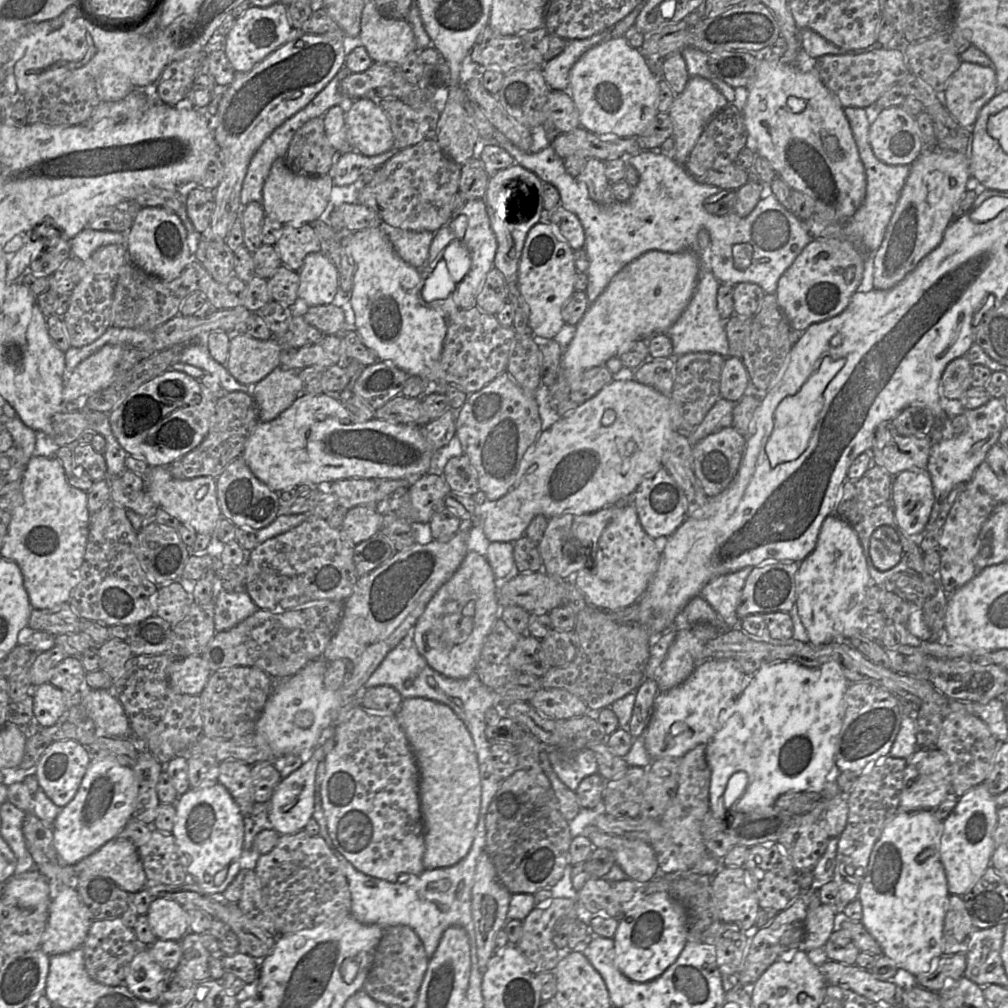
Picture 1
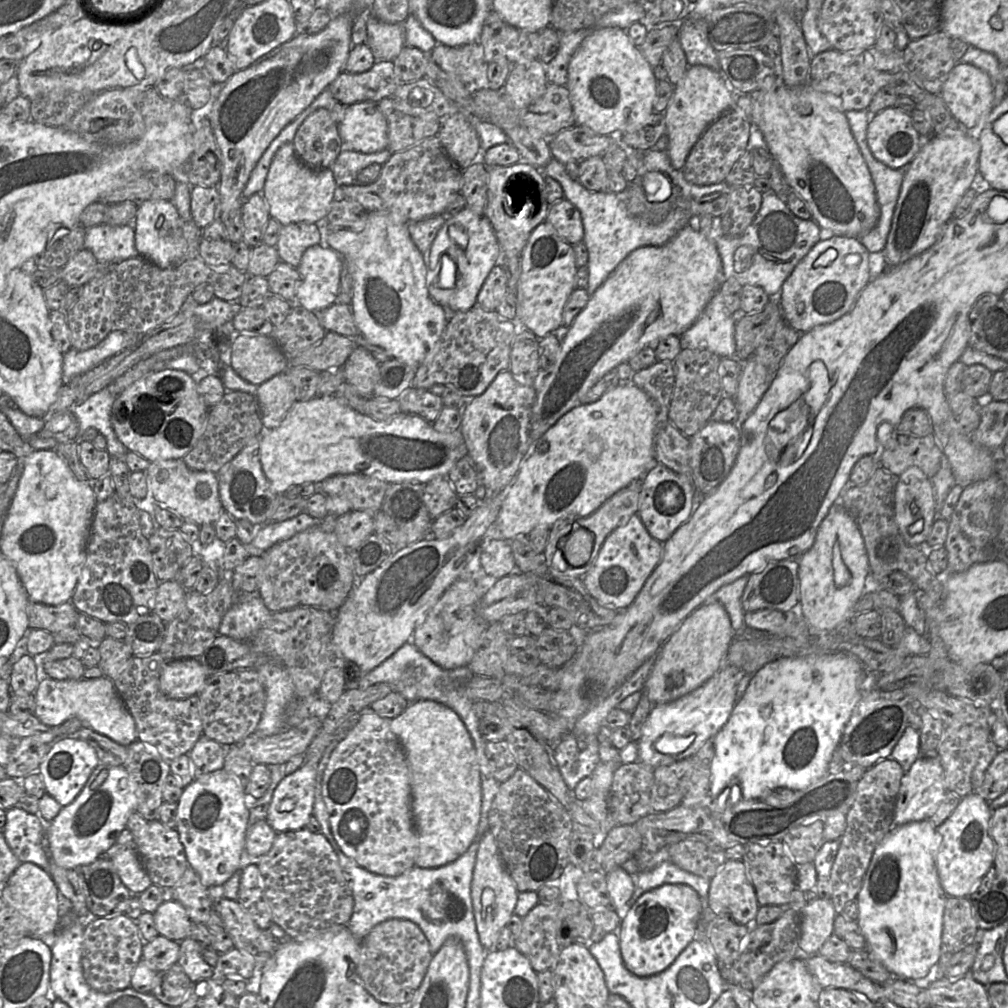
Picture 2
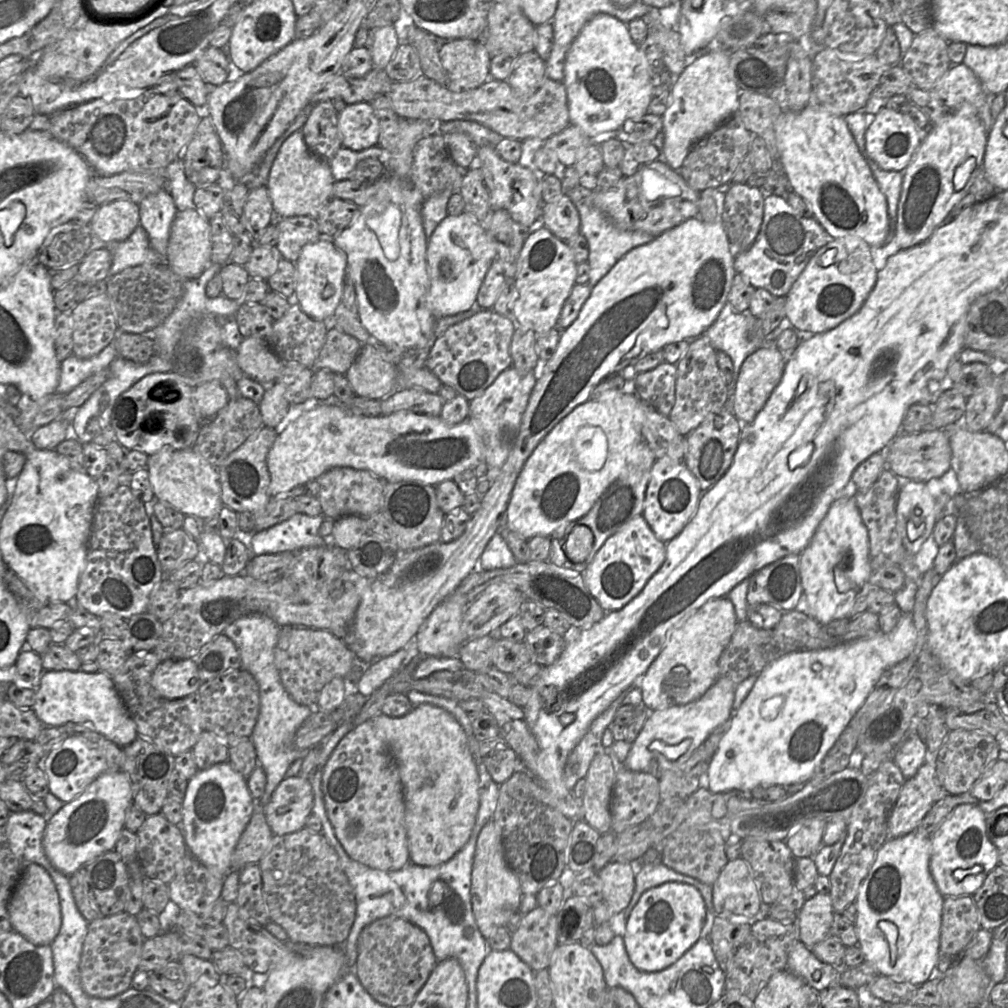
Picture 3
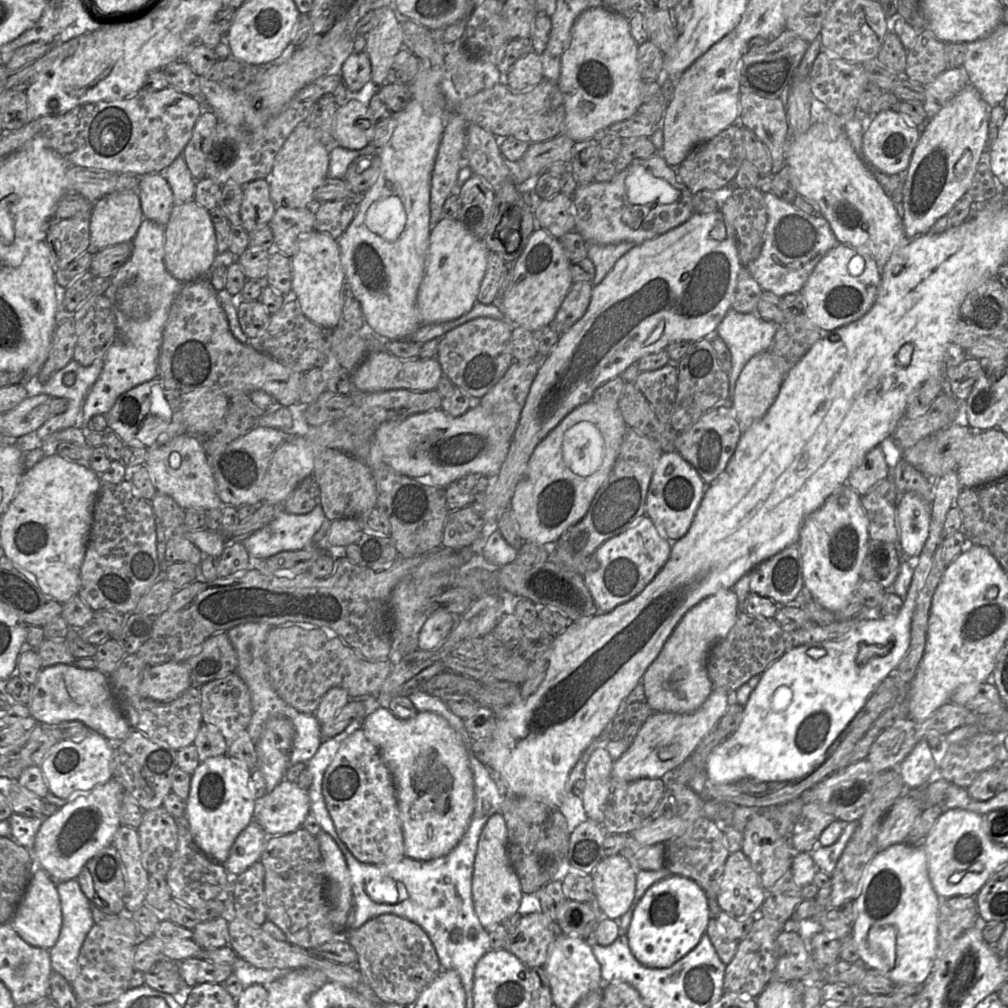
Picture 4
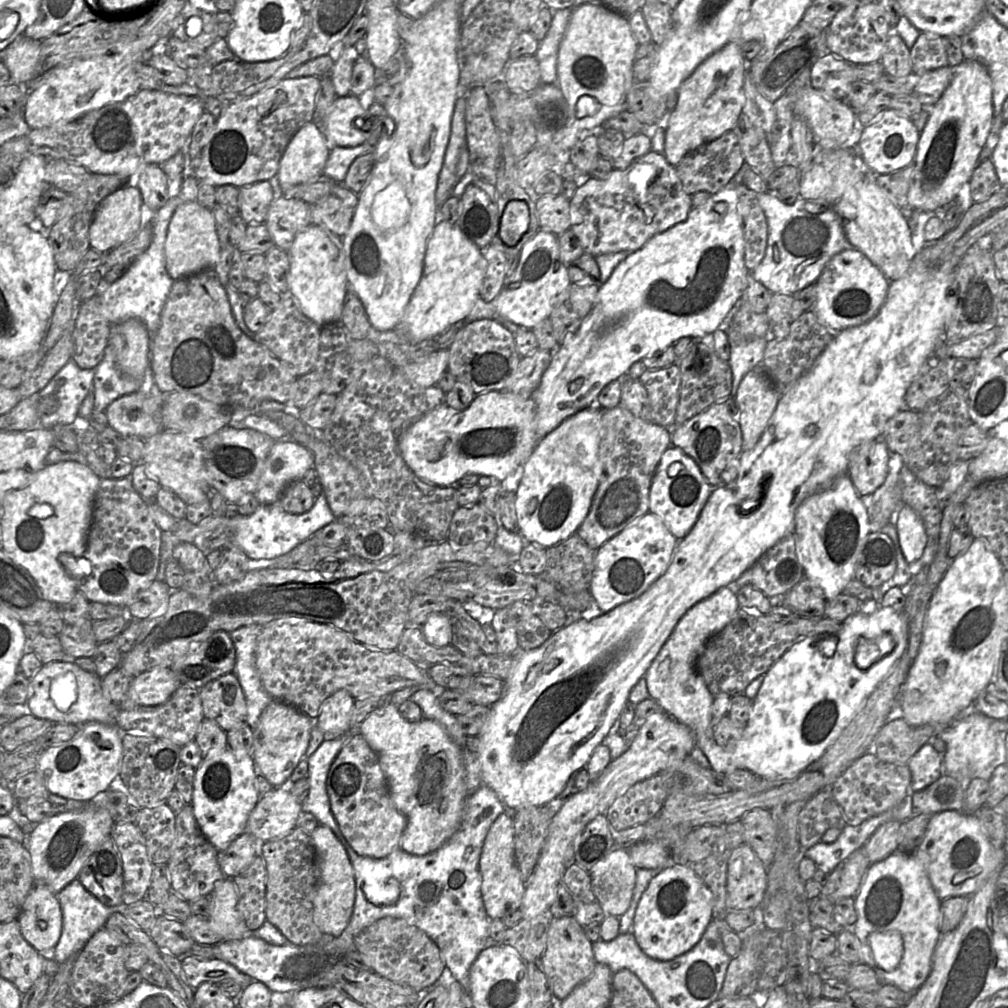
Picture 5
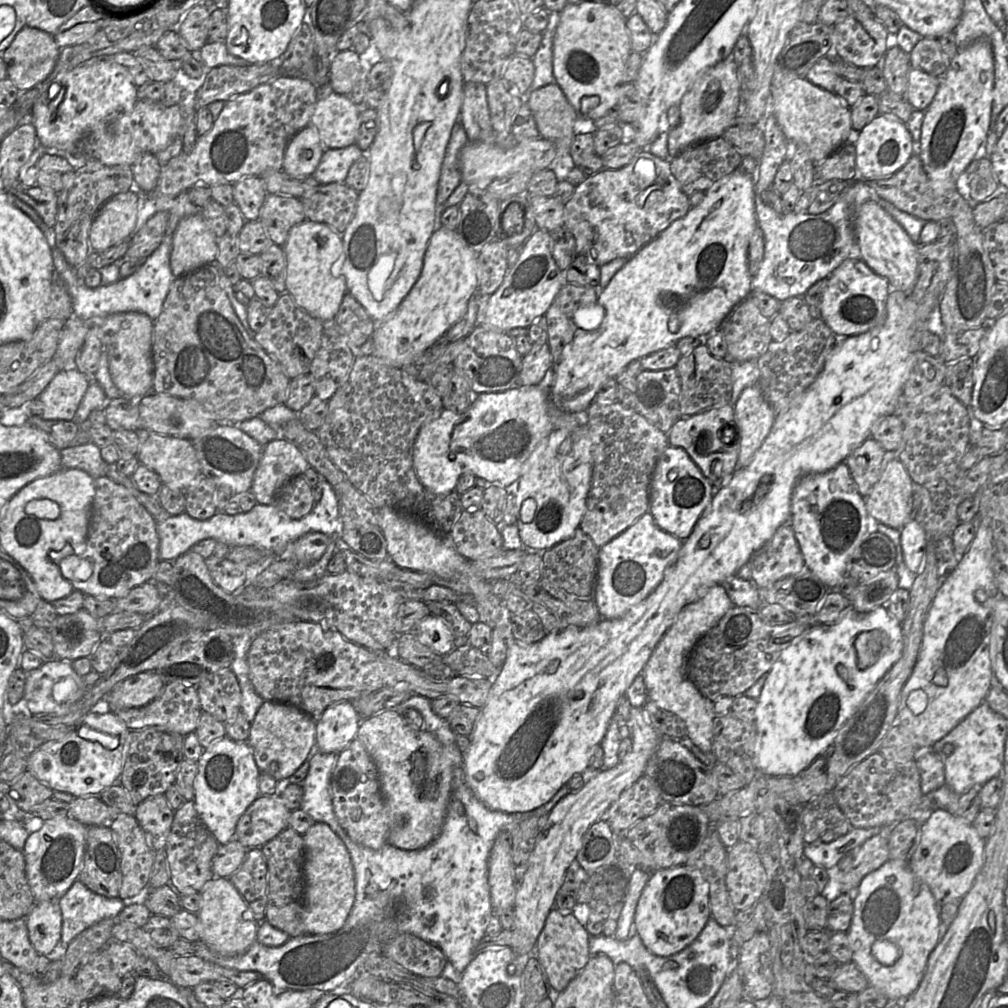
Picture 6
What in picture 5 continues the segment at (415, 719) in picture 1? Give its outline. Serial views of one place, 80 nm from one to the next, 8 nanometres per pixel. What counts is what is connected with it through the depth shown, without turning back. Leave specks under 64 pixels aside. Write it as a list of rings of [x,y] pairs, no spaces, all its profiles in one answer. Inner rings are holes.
[[[391,703],[369,714],[357,732],[378,755],[392,802],[406,818],[400,848],[417,856],[440,848],[462,819],[467,787],[461,749],[438,722],[427,718],[410,722]]]

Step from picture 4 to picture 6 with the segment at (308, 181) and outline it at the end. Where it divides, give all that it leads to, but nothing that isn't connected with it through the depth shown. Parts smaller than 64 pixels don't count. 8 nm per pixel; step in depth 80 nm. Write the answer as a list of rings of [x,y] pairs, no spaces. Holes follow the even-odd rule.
[[[309,124],[290,139],[282,171],[293,178],[310,177],[318,167],[324,150],[318,131]]]

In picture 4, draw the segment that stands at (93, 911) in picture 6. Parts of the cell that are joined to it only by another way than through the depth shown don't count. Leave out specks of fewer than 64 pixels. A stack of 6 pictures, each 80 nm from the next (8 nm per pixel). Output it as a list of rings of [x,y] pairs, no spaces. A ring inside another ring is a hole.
[[[76,879],[56,883],[61,909],[62,927],[56,944],[49,950],[53,971],[62,975],[71,985],[77,975],[78,957],[83,943],[94,925],[90,901]]]

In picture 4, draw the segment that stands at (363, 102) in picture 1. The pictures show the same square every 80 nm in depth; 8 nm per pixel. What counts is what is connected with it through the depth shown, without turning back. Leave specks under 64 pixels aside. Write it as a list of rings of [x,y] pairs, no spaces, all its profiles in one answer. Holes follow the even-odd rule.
[[[356,97],[337,108],[334,120],[335,144],[346,149],[359,150],[372,142],[374,127],[371,125],[366,130],[359,129],[356,120],[360,117],[368,117],[368,106]]]

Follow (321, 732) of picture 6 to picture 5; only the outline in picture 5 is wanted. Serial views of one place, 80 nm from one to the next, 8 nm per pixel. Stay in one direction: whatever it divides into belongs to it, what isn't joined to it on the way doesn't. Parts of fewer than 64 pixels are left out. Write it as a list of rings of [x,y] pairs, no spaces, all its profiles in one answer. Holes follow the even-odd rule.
[[[339,690],[324,700],[319,716],[315,719],[315,725],[323,732],[325,740],[336,739],[352,729],[350,720],[354,702],[355,698],[346,690]]]

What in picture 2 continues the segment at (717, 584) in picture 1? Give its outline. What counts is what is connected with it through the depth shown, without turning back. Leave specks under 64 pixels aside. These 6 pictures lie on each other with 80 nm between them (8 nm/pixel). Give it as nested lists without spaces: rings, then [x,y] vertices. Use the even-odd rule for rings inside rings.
[[[742,576],[719,588],[711,599],[725,608],[734,632],[747,629],[744,624],[745,612],[741,605],[741,598],[747,582],[748,576]]]

